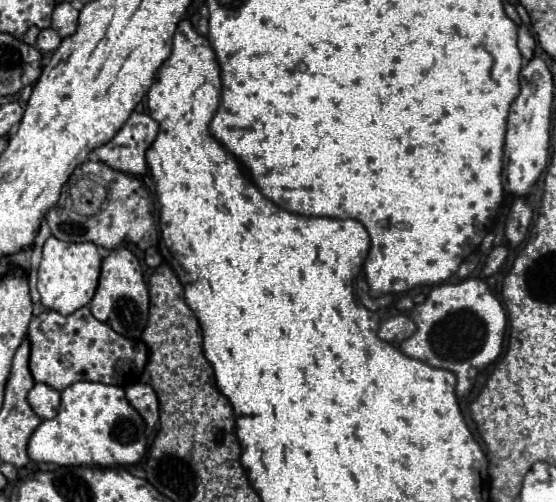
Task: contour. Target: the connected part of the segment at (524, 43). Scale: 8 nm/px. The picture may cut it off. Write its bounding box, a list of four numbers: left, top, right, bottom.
[518,26,536,62]

